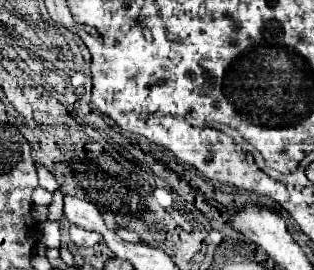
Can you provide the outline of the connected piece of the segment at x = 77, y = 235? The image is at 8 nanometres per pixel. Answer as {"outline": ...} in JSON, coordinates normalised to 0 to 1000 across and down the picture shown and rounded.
{"outline":[[[220,841],[220,870],[226,870],[226,893],[252,915],[296,915],[303,900],[322,893],[322,870],[296,863],[296,856],[271,856],[271,848],[252,848],[252,841]]]}

